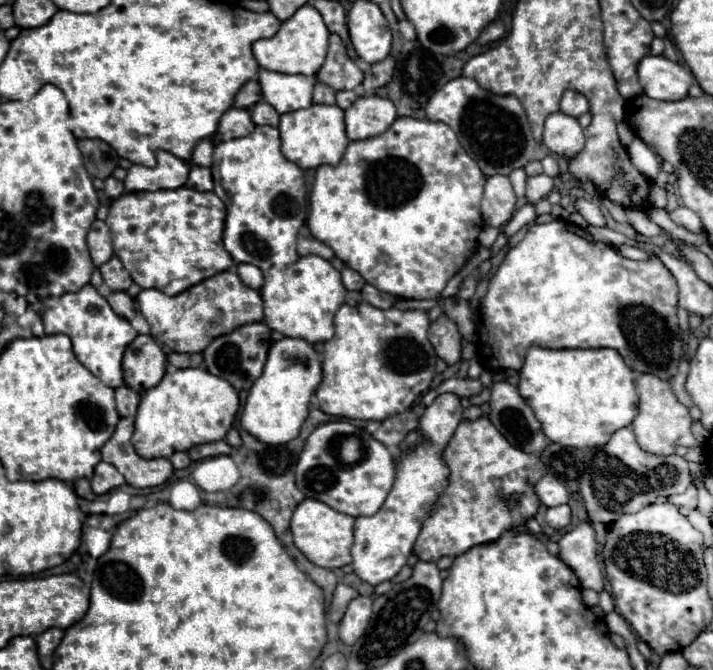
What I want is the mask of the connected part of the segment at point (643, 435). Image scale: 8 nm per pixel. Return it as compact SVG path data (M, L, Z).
M640 374L636 380L636 392L640 400L638 400L638 416L632 422L632 430L644 452L654 456L672 456L678 444L696 446L696 440L690 434L690 412L676 400L670 382L656 380L656 376Z

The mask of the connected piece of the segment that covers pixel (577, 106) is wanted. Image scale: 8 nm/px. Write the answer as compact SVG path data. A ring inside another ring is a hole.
M566 90L566 92L564 92L564 96L562 96L562 100L560 100L560 112L578 118L578 116L586 114L588 110L590 110L588 100L586 100L582 94L572 92L572 90Z

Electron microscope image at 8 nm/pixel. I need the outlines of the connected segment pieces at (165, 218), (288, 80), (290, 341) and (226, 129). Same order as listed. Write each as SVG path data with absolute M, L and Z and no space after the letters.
M182 186L176 190L122 194L110 204L106 224L110 226L112 232L114 254L122 260L132 280L140 288L156 288L166 296L176 296L188 290L190 286L198 284L200 280L224 272L234 264L222 244L224 218L226 218L226 206L214 192L198 192Z
M260 70L260 86L264 100L274 106L278 114L286 114L292 110L302 110L312 104L314 92L314 78L308 76L290 76Z
M282 338L274 342L262 376L248 392L248 400L242 412L242 428L254 438L266 444L286 444L300 432L302 422L308 418L310 396L320 384L320 358L312 344L302 338Z
M230 108L220 118L218 134L222 136L222 140L232 140L232 138L240 138L240 136L250 134L254 126L256 124L252 124L248 110L244 110L244 108Z

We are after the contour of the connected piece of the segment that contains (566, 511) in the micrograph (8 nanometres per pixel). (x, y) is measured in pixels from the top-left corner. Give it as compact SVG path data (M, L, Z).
M562 504L562 506L556 506L556 508L548 508L548 512L546 512L546 522L556 530L570 526L570 520L572 518L570 518L570 506L568 504Z

